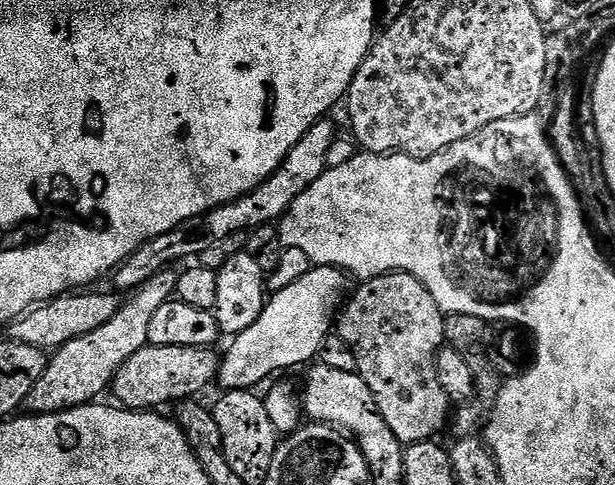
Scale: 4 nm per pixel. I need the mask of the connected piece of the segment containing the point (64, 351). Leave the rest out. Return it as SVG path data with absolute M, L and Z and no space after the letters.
M174 269L156 273L156 277L137 288L123 302L112 321L100 325L100 329L95 329L93 333L84 333L84 337L76 337L76 341L68 341L57 348L49 356L44 377L32 385L24 404L25 410L35 415L47 415L101 400L102 394L111 390L120 365L124 365L132 353L140 353L140 349L148 346L148 324L152 321L152 313L156 313L160 305L170 302L178 289L178 277L179 272Z

